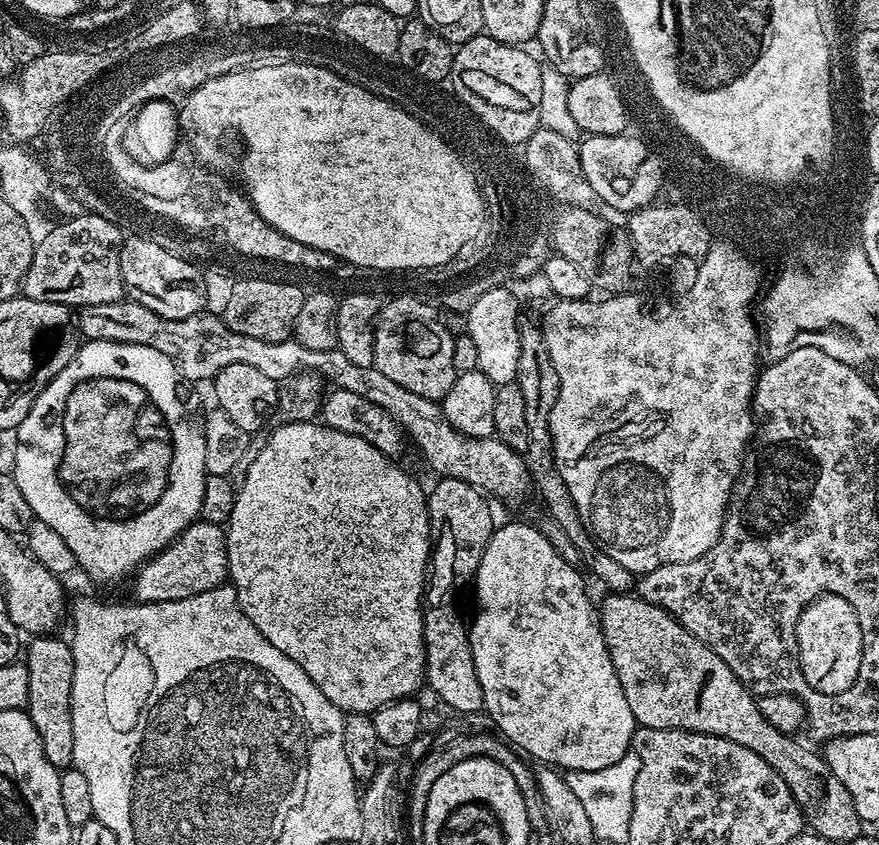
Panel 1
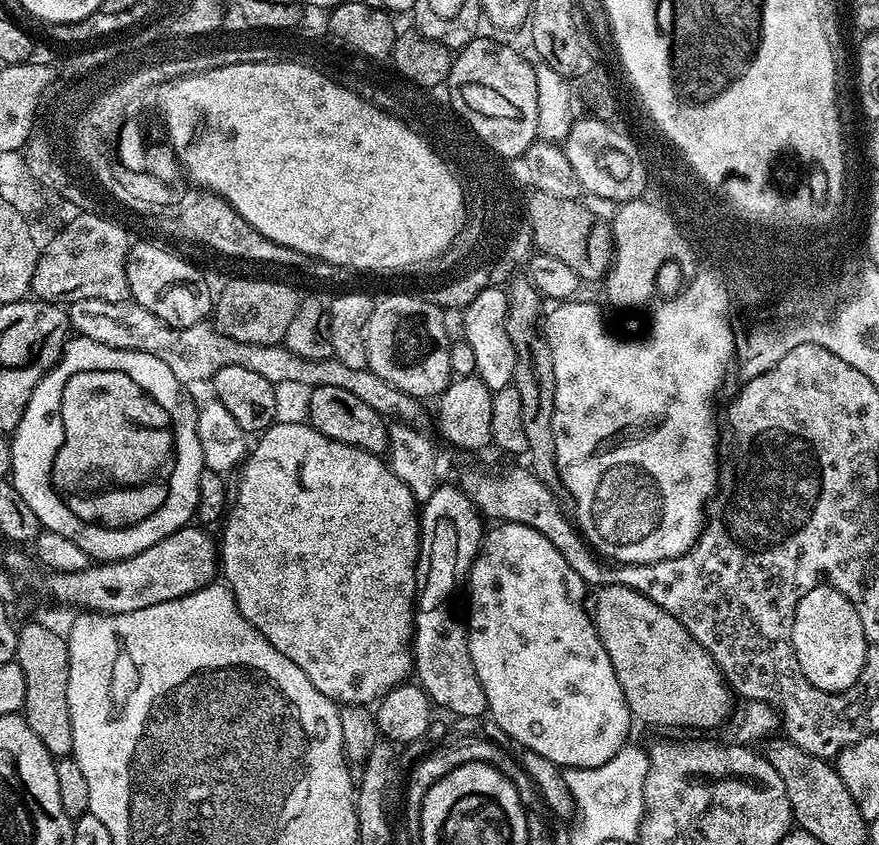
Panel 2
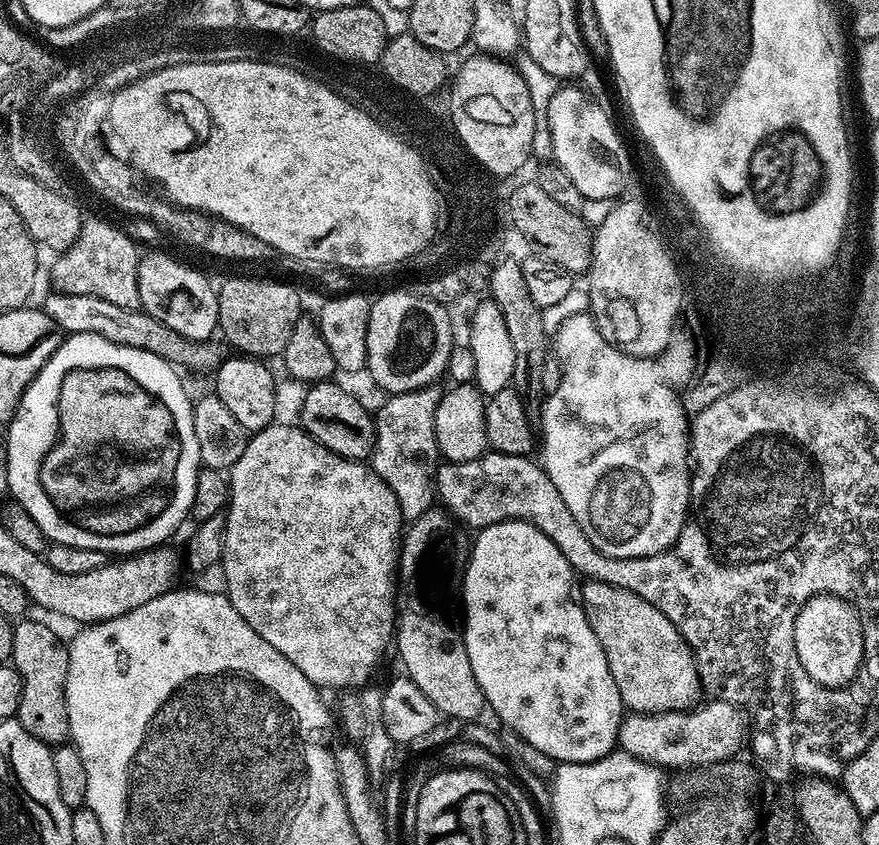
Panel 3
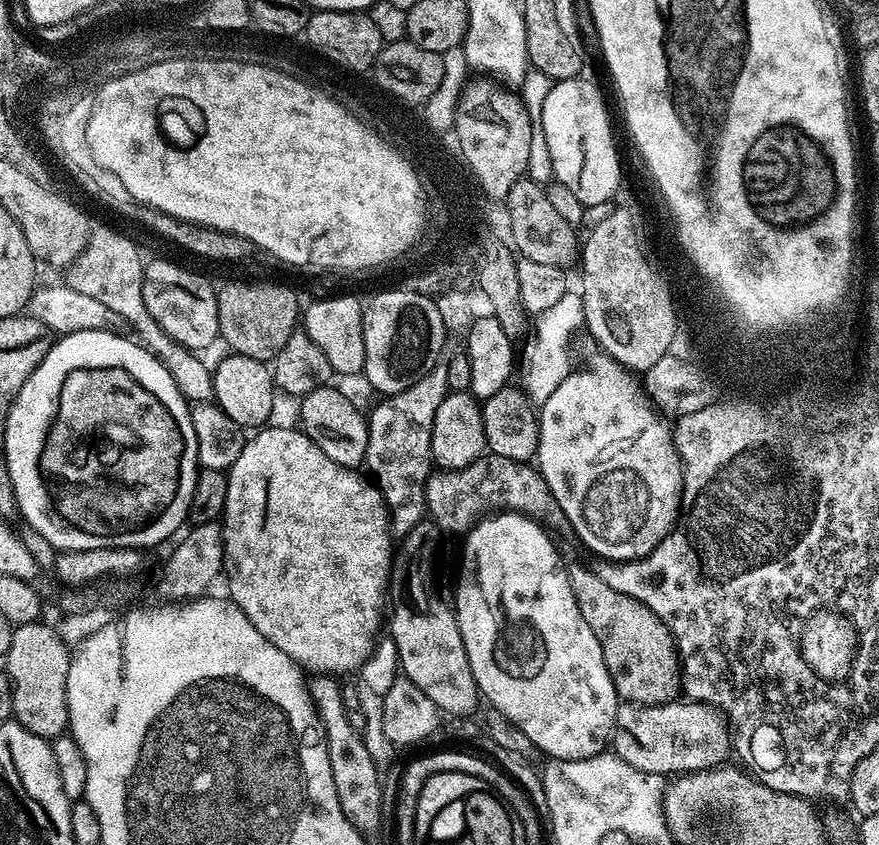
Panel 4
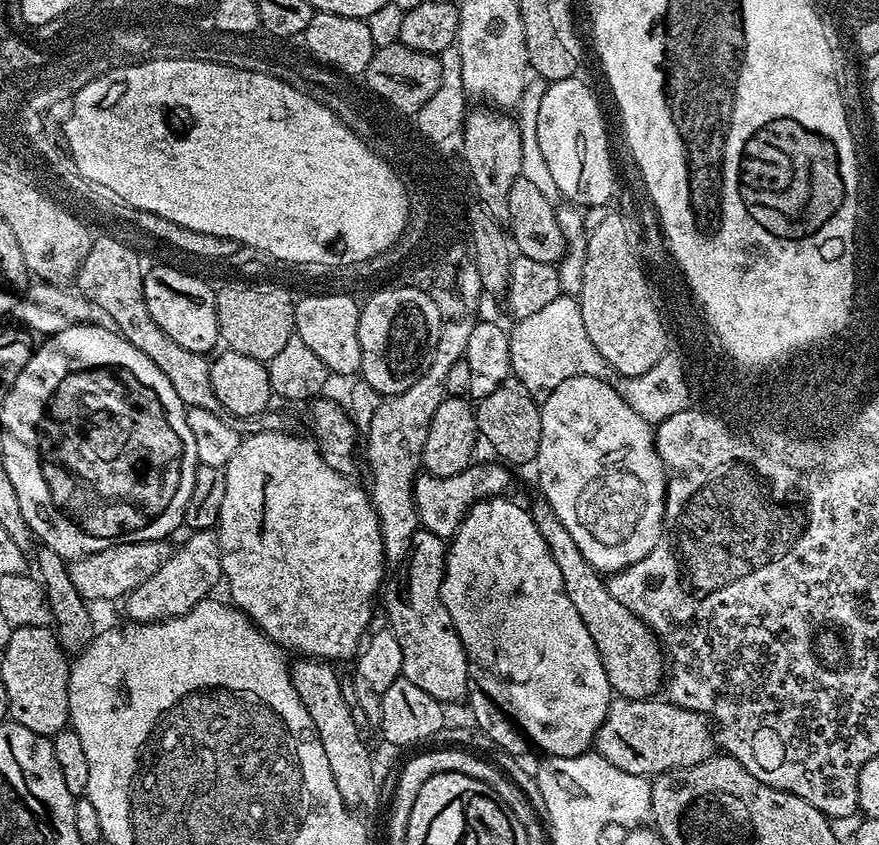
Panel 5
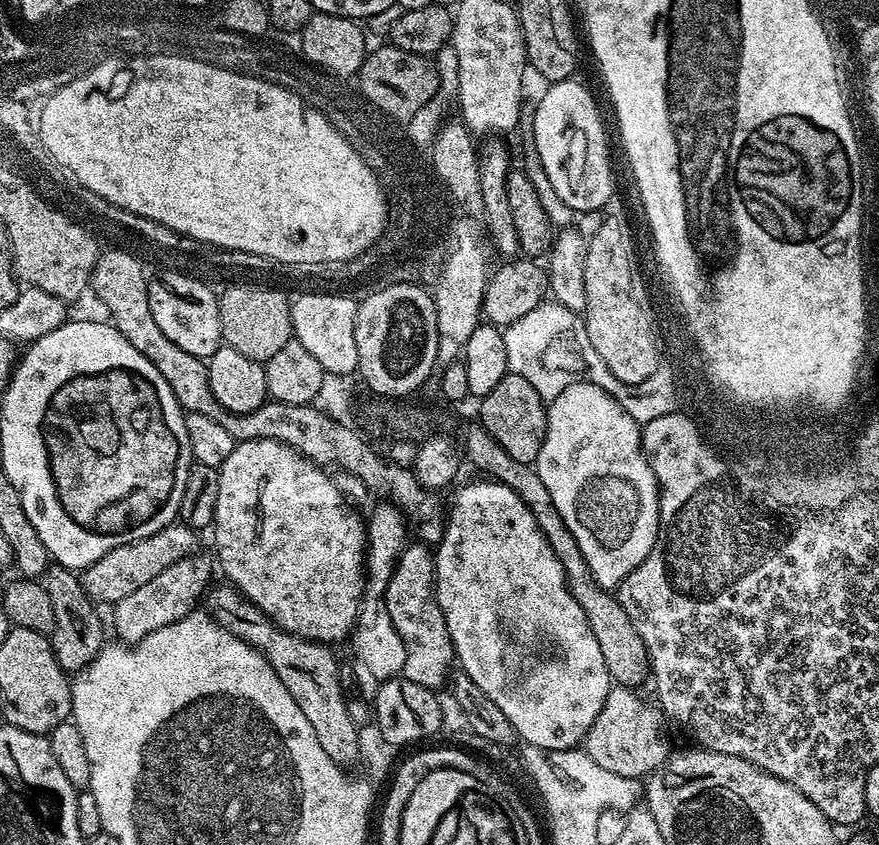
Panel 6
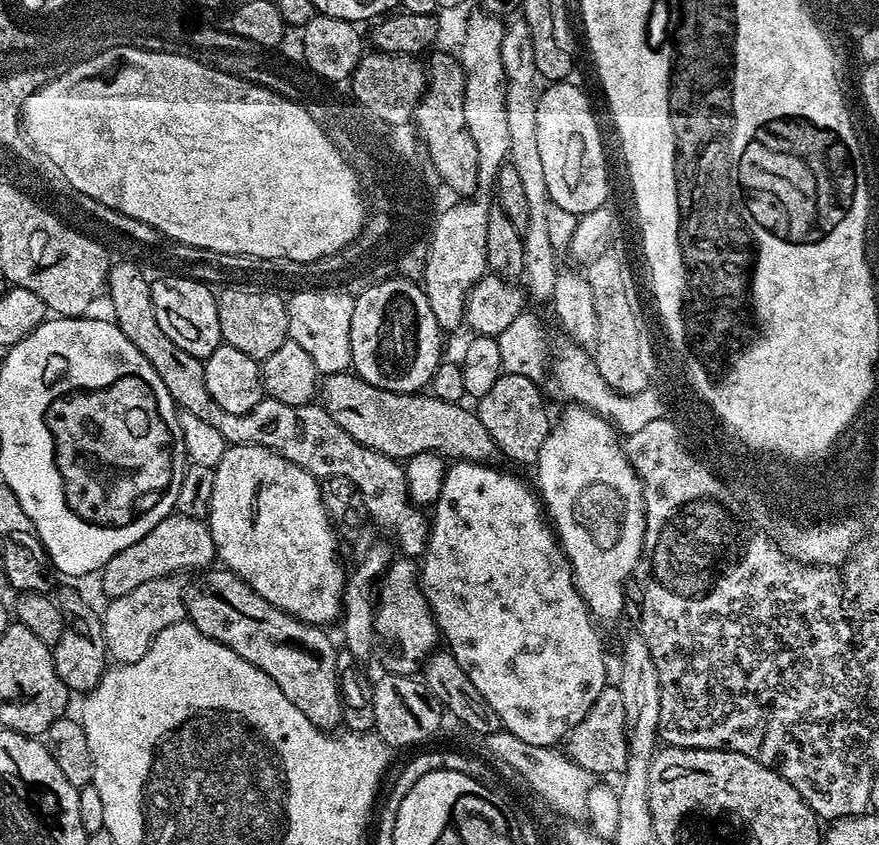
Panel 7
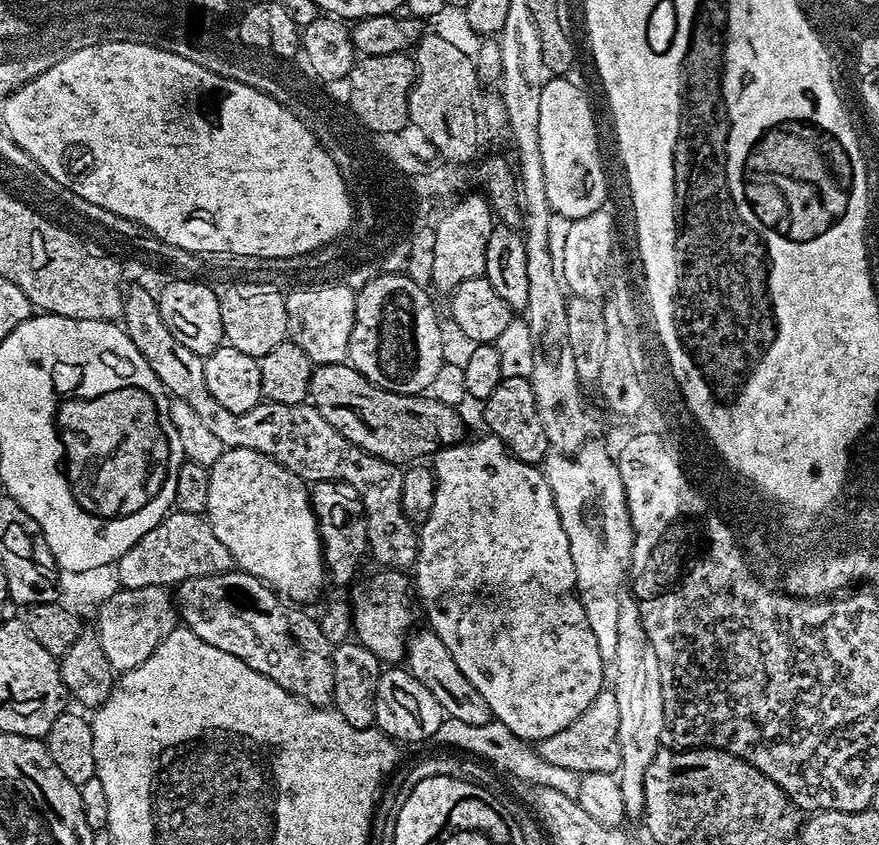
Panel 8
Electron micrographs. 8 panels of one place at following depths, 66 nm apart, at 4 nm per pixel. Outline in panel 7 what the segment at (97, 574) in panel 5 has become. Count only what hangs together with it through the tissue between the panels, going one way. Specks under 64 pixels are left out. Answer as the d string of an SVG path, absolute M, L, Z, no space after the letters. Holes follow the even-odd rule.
M173 514L162 518L162 522L158 522L158 526L150 530L150 534L138 538L138 542L126 546L126 550L114 554L114 558L110 558L110 562L106 562L100 569L98 579L104 587L106 597L113 598L127 594L130 590L135 590L138 586L156 578L176 573L192 574L197 570L207 569L211 565L208 563L216 559L214 538L207 523L189 516Z

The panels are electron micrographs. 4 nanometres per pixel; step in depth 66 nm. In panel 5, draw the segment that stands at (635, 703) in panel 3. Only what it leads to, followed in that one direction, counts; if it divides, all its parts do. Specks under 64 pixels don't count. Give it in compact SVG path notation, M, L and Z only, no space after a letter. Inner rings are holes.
M537 500L537 504L530 508L532 521L538 526L554 562L558 562L566 598L574 602L578 618L586 622L586 630L590 630L590 638L594 638L598 658L602 658L602 670L606 670L608 685L617 697L626 700L653 699L666 680L666 653L659 636L645 620L635 616L622 602L618 602L618 598L614 598L614 594L610 594L601 573L589 566L574 538L570 538L570 530L562 526L547 500Z

